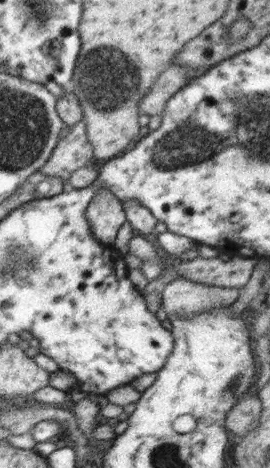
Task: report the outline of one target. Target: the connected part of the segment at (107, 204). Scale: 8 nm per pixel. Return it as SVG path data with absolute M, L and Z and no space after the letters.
M100 188L85 213L93 237L105 245L114 245L121 225L127 217L121 201L106 188Z

